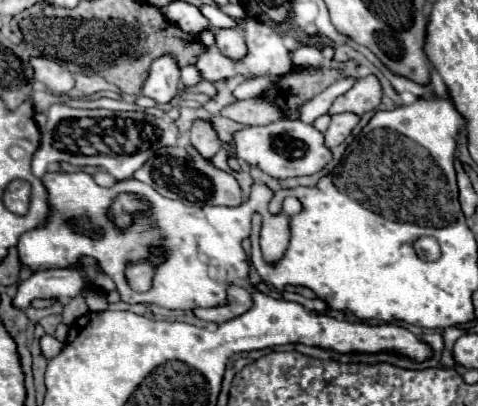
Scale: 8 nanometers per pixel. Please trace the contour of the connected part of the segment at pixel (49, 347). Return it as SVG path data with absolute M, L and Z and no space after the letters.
M45 334L45 336L41 338L41 350L43 350L43 356L45 356L45 358L53 358L53 356L57 356L57 354L63 350L63 344L61 344L55 336Z

